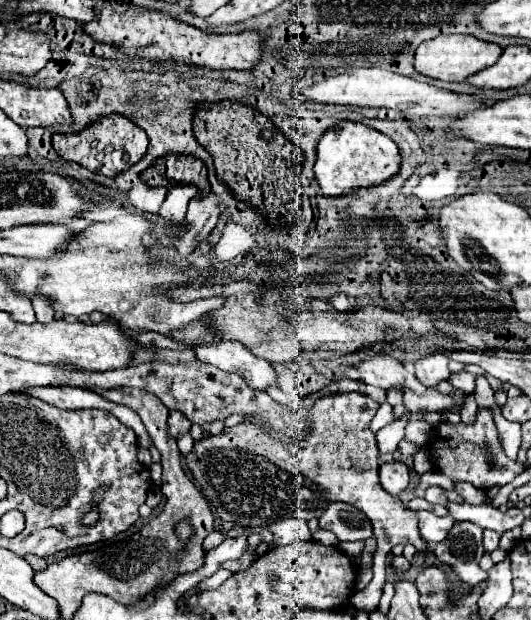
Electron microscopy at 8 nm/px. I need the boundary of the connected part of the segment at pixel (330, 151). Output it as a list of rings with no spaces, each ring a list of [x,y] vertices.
[[[339,122],[335,128],[327,130],[319,140],[315,178],[321,186],[323,196],[337,198],[355,194],[355,188],[369,188],[387,182],[389,178],[399,174],[399,166],[401,166],[399,148],[389,136],[365,124]]]

